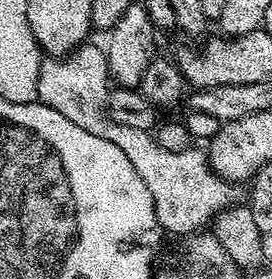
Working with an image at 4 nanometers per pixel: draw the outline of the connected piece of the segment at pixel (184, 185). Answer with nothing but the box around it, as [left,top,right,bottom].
[38,44,235,235]

